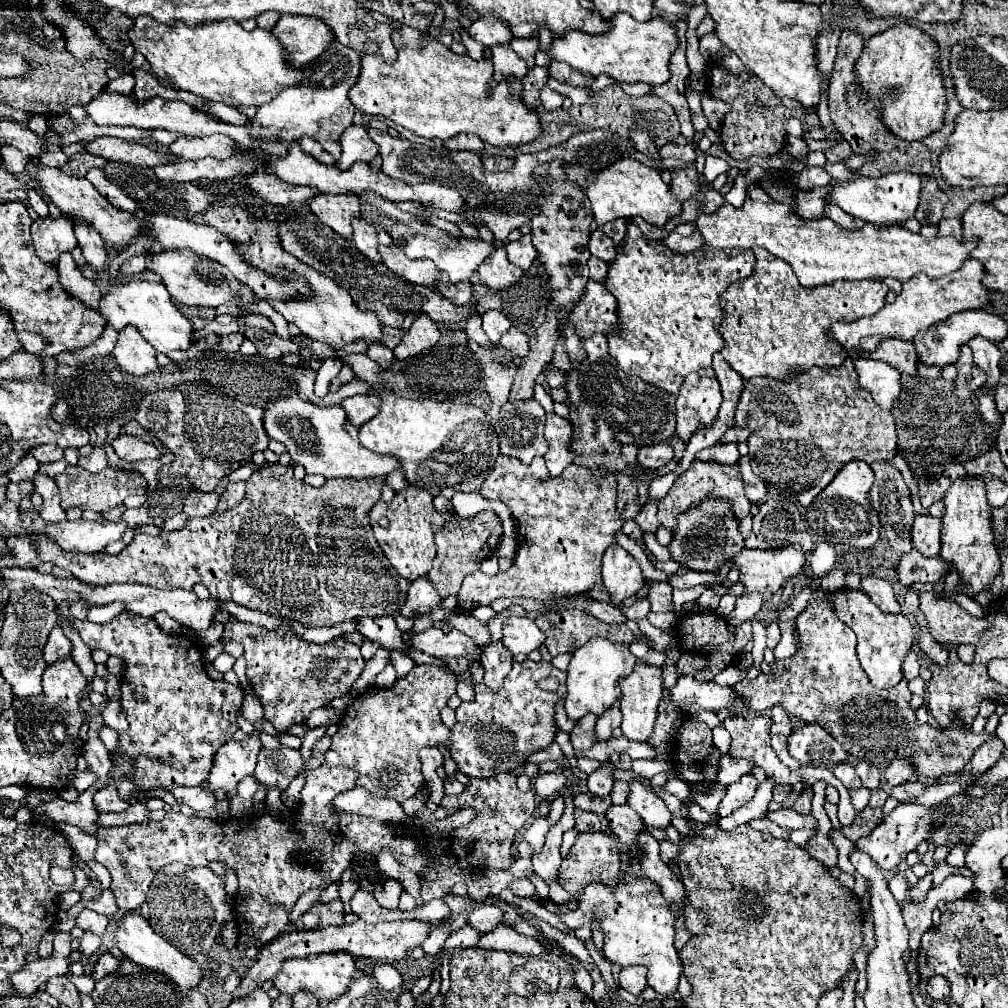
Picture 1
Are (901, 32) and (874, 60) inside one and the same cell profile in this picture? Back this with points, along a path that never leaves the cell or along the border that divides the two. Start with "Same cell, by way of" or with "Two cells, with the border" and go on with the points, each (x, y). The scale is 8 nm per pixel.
Same cell, by way of (889, 47)

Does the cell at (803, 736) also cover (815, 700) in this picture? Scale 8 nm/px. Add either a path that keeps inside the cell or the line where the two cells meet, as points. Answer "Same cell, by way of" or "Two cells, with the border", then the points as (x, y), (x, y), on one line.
Two cells, with the border (803, 724), (817, 723), (824, 727), (826, 731), (832, 734), (832, 737), (836, 738), (838, 743), (842, 744), (850, 760)

